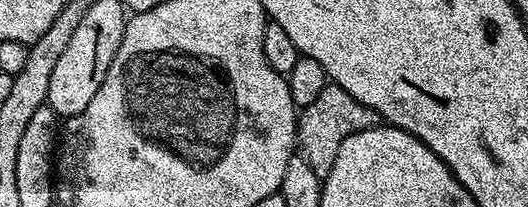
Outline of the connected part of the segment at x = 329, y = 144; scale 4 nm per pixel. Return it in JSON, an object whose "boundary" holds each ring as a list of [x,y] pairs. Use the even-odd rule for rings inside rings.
{"boundary":[[[329,85],[321,89],[321,97],[313,101],[313,105],[302,108],[297,115],[297,147],[303,159],[309,161],[313,173],[325,180],[329,177],[329,169],[333,169],[333,161],[337,161],[337,149],[341,149],[341,141],[353,133],[361,133],[365,129],[380,126],[381,120],[373,109],[361,105],[357,97],[345,93],[345,89]]]}

